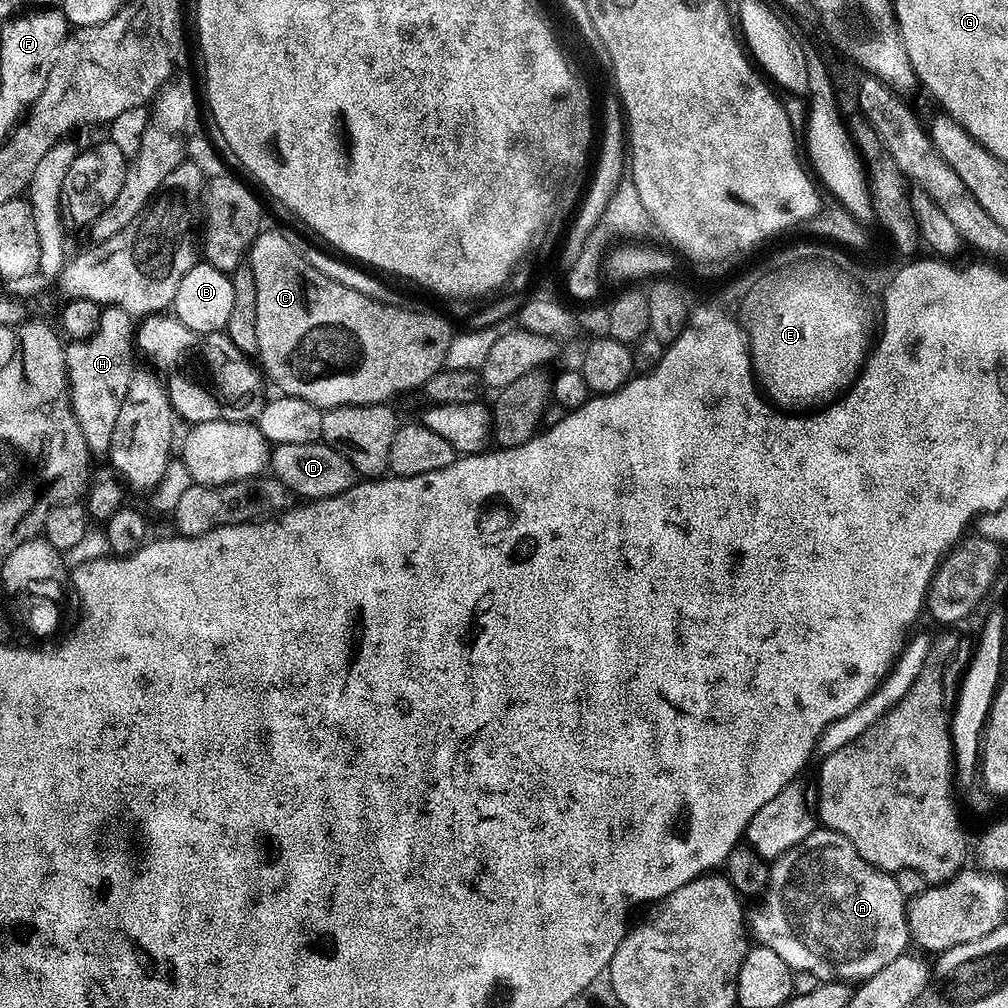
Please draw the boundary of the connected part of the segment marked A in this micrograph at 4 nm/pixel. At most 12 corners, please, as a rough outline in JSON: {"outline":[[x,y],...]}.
{"outline":[[817,827],[771,861],[751,935],[863,982],[909,951],[891,872]]}

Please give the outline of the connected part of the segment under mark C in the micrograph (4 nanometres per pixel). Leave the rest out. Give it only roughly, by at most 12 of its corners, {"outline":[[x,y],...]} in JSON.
{"outline":[[282,233],[246,264],[259,367],[321,410],[442,371],[446,317],[371,300]]}

